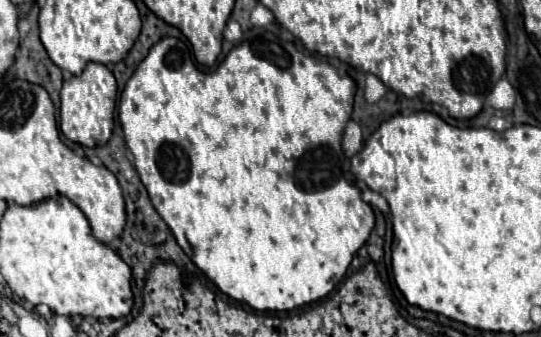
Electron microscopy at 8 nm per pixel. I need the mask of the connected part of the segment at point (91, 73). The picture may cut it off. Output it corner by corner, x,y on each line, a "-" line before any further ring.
86,64
80,76
72,76
60,90
60,130
62,134
86,148
104,146
112,136
116,108
116,80
104,64

